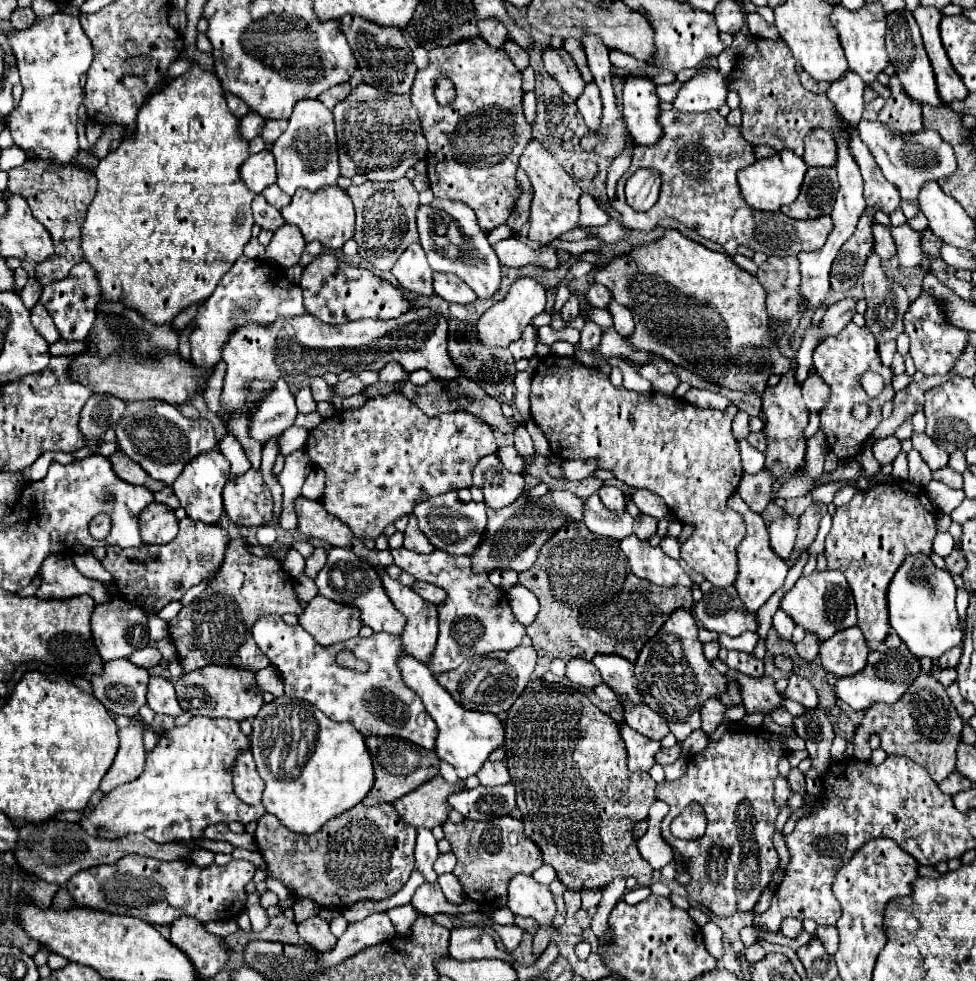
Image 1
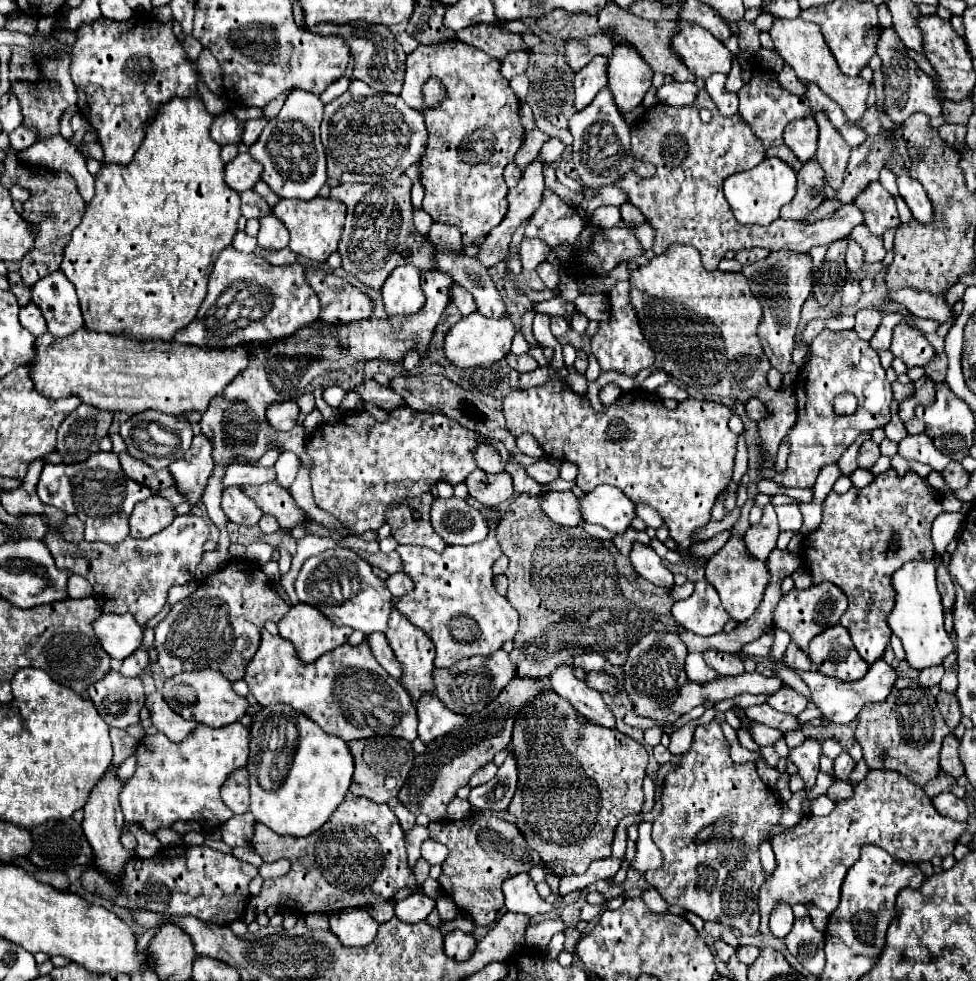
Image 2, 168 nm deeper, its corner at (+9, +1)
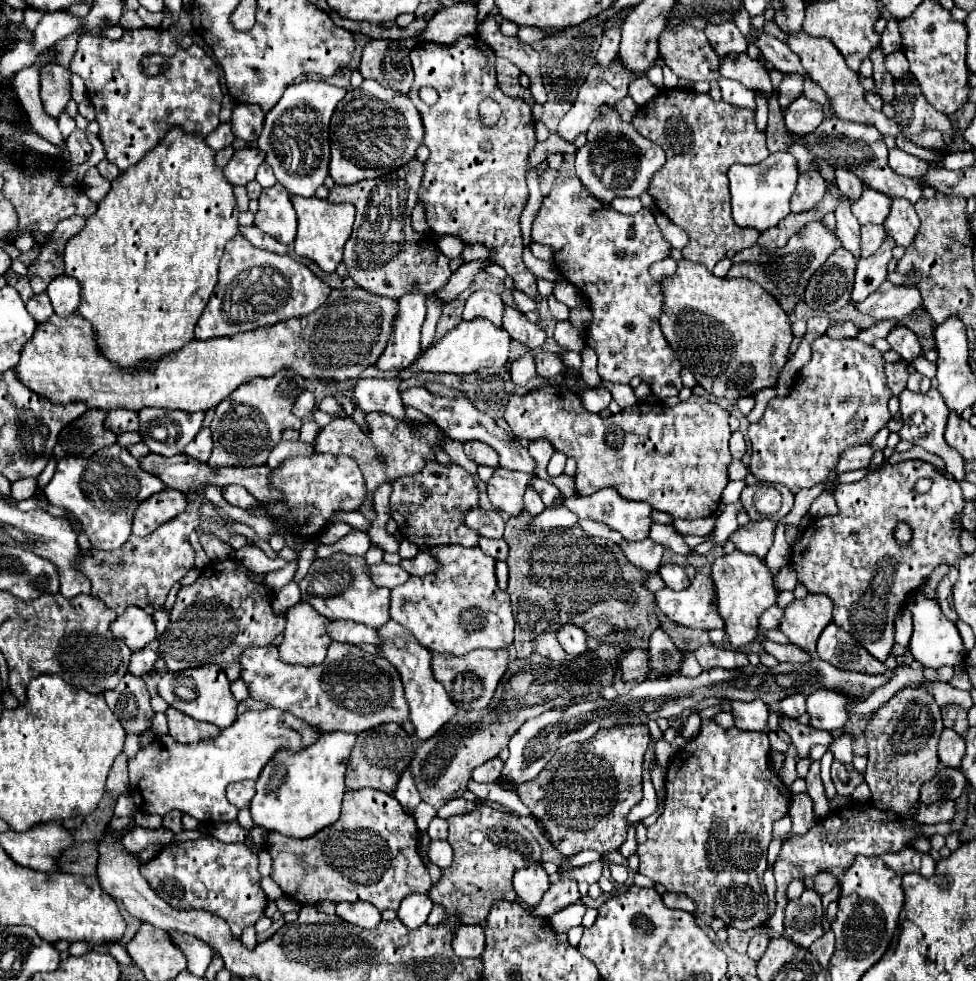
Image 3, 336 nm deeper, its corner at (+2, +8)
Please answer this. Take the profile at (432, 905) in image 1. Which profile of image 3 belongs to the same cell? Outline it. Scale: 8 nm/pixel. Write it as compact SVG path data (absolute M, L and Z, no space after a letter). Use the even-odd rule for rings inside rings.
M410 894L402 900L398 908L398 918L408 928L418 928L426 922L430 910L432 910L432 900L428 894Z

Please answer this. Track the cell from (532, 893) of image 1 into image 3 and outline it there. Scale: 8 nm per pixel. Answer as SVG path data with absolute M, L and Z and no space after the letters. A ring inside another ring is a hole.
M540 864L522 868L514 874L514 892L516 892L518 900L526 906L540 904L548 886L550 886L548 874L542 870Z

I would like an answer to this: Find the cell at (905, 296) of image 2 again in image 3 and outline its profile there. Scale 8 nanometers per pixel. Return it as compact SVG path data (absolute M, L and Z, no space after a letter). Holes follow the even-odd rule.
M882 282L880 288L866 300L858 302L856 308L874 318L900 318L922 306L922 296L916 286L894 286Z

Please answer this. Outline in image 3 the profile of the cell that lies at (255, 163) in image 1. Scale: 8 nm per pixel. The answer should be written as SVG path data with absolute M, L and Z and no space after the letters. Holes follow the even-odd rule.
M260 148L236 150L232 160L224 166L224 174L234 186L240 186L240 184L246 186L248 182L254 180L262 162L264 162L264 152Z

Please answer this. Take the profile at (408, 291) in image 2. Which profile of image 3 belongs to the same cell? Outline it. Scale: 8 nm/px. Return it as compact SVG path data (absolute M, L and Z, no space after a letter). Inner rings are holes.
M404 292L398 302L392 334L386 350L378 360L380 370L408 368L422 352L420 328L426 318L426 292Z

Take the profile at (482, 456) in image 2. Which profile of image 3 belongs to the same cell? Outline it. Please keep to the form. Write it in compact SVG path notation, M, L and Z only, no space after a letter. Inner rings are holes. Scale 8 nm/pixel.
M466 442L464 444L464 452L470 460L474 460L476 464L482 466L490 466L490 468L498 468L498 454L494 452L494 448L490 448L488 444L478 444L478 442Z

